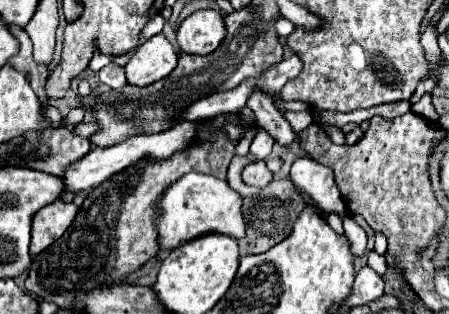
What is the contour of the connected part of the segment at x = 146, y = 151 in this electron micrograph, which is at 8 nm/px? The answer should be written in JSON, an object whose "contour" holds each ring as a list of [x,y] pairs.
{"contour":[[[181,122],[165,132],[159,132],[159,134],[139,134],[139,136],[131,136],[115,146],[109,146],[109,148],[91,148],[83,158],[79,158],[77,162],[69,164],[65,170],[63,170],[63,190],[69,192],[69,194],[75,194],[79,190],[91,190],[95,188],[97,184],[105,182],[109,176],[125,170],[129,164],[135,164],[137,160],[141,158],[155,158],[155,160],[161,160],[161,158],[169,158],[171,154],[183,150],[185,146],[189,146],[189,142],[193,140],[193,136],[197,134],[197,128],[201,126],[201,122]]]}

